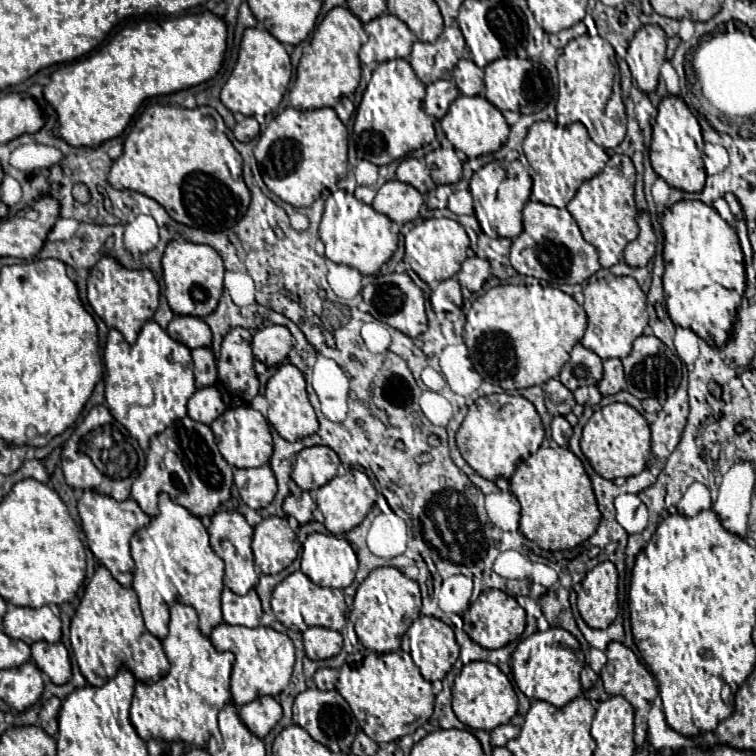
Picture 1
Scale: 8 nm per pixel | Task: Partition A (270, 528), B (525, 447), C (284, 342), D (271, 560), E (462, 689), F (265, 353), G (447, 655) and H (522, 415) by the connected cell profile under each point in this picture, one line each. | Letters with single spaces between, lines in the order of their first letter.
A D
B H
C F
E
G

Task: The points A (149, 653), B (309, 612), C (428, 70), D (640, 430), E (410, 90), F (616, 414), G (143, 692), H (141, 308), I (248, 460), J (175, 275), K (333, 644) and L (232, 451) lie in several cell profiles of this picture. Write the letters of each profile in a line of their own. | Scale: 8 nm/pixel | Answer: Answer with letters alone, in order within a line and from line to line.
A
B
C
D F
E
G
H
I L
J
K

